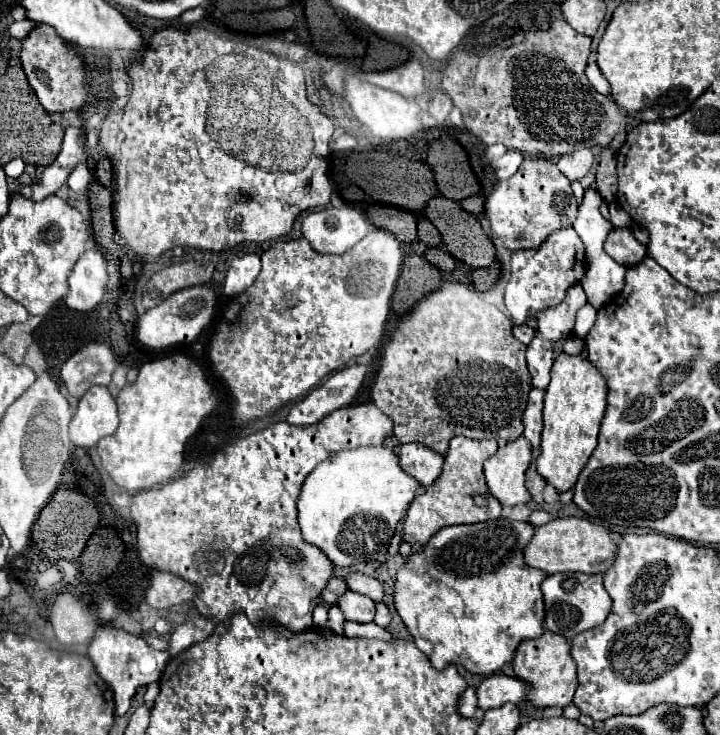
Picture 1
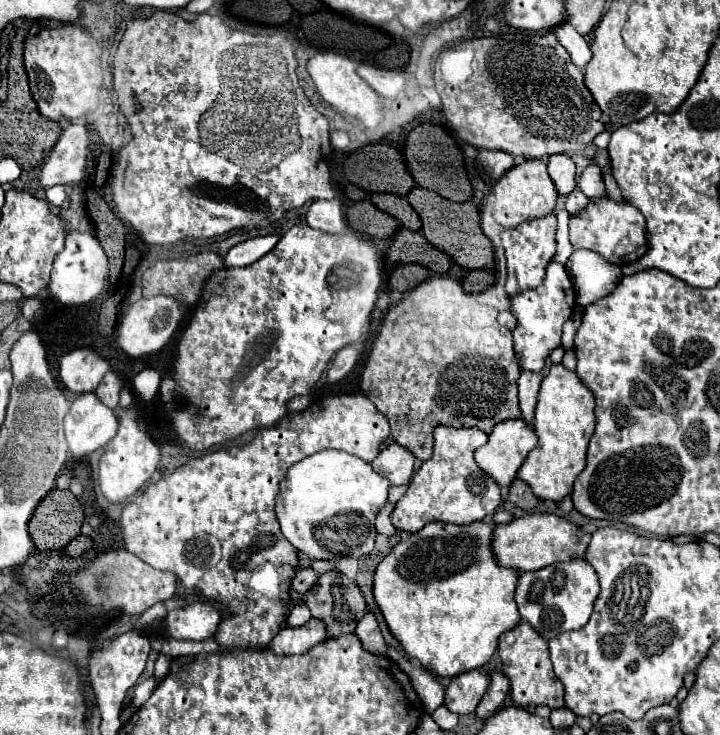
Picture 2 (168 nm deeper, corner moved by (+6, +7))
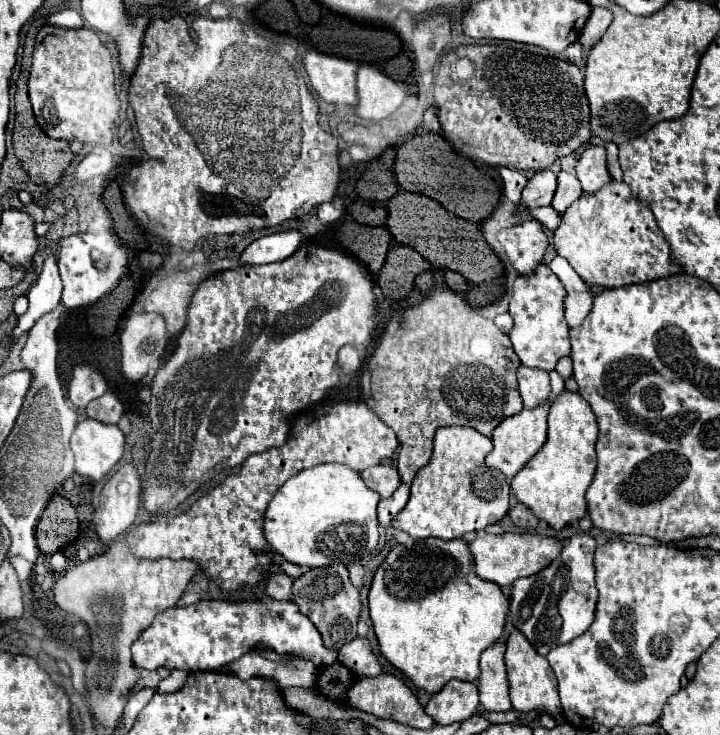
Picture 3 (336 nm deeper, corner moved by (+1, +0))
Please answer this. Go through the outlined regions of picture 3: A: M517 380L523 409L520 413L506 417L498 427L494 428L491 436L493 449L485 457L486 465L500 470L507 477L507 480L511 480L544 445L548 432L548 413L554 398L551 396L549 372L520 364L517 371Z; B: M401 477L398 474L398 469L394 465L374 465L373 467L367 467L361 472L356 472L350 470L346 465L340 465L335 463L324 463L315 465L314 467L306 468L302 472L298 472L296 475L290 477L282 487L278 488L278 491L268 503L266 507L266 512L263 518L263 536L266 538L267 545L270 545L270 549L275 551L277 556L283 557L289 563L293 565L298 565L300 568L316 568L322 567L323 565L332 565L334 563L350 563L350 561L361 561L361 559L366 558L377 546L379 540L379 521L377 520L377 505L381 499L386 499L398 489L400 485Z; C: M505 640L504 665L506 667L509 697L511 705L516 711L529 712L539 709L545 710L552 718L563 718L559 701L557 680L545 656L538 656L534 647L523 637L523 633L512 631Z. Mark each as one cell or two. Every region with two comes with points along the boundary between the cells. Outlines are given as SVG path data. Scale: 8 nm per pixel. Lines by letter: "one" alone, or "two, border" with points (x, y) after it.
A: two, border (550, 396), (536, 406), (523, 408)
B: two, border (359, 472), (358, 475), (362, 481), (381, 498)
C: one

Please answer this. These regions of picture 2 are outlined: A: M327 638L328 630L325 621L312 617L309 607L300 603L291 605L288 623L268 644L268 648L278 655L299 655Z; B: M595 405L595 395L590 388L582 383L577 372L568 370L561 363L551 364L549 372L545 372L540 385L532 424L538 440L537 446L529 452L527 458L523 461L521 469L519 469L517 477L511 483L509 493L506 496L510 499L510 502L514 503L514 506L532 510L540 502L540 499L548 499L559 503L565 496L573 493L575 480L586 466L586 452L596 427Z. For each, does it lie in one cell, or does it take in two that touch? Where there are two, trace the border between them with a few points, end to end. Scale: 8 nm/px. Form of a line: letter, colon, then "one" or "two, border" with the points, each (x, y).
A: two, border (311, 616), (305, 623), (300, 625), (285, 626)
B: two, border (517, 477), (523, 480), (539, 499)

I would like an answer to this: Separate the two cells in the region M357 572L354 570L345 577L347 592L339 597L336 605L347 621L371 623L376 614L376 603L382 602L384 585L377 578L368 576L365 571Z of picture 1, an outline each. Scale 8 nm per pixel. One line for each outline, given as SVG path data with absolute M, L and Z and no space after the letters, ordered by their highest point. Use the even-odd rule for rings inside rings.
M354 570L354 572L349 573L349 575L345 577L344 580L347 585L347 590L366 595L371 598L375 604L377 602L382 602L384 596L384 585L382 585L377 578L368 576L365 571L364 573L357 572L358 570Z
M347 590L336 603L343 617L355 623L371 623L376 614L376 604L371 598L357 592Z

